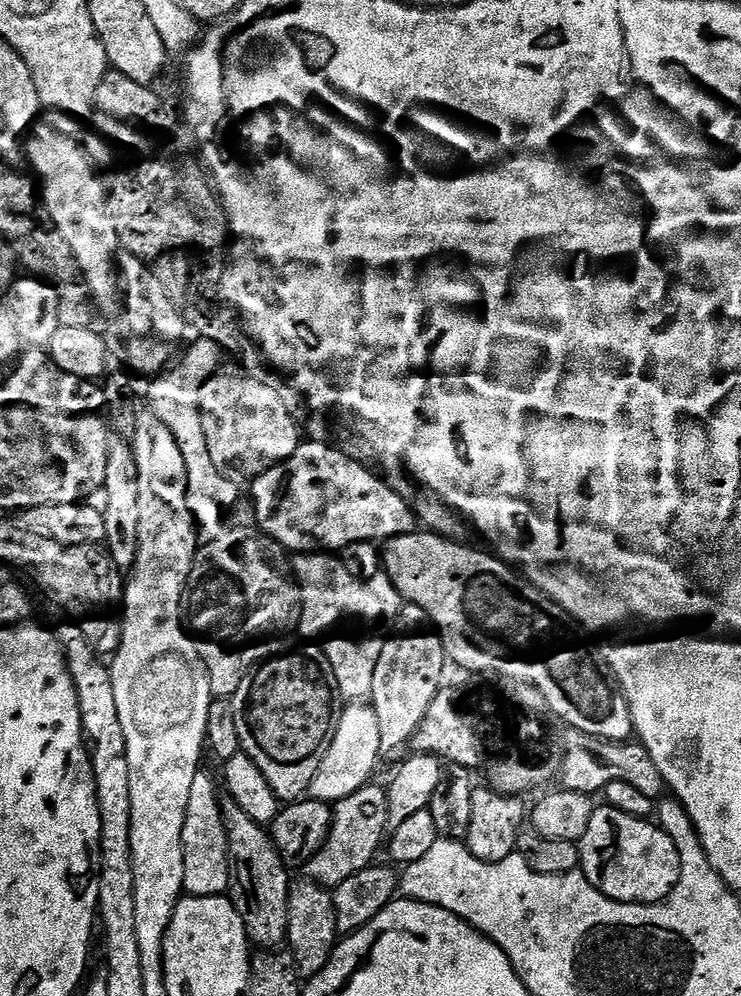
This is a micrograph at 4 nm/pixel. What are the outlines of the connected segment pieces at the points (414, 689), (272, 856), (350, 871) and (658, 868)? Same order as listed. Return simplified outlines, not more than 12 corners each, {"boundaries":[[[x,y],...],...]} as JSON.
{"boundaries":[[[405,603],[370,703],[381,757],[407,749],[442,690],[446,653]],[[221,799],[232,905],[257,949],[288,939],[289,869]],[[376,782],[335,801],[307,879],[336,889],[369,867],[388,831]],[[593,807],[585,878],[623,904],[658,904],[680,855],[651,819]]]}

